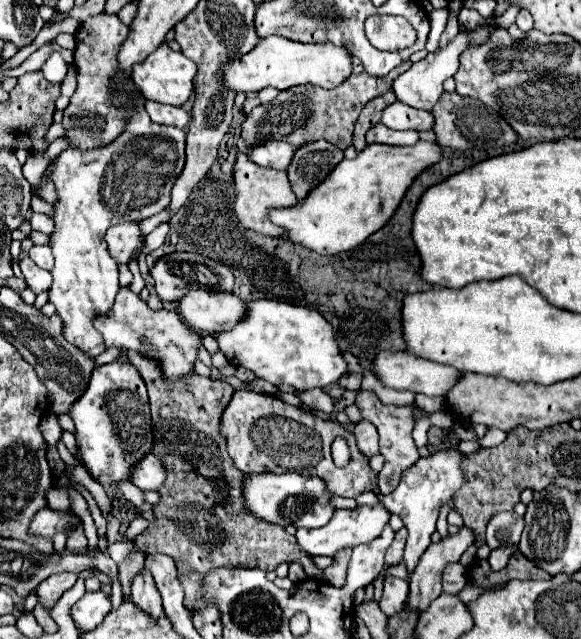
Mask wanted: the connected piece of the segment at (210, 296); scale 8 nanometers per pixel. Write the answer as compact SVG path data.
M190 290L178 300L178 312L184 322L204 334L216 334L224 328L232 328L244 314L244 300L230 292Z

